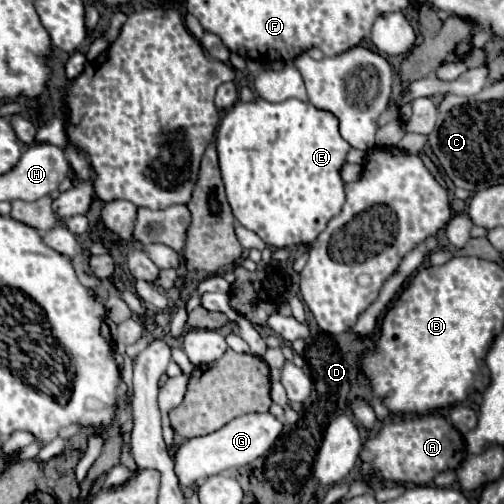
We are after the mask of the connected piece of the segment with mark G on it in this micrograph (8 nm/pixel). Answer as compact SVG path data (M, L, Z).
M258 413L258 415L236 417L214 433L186 439L184 443L176 447L172 455L180 489L190 489L210 475L218 475L222 471L238 469L246 463L252 463L254 459L264 455L274 445L280 433L282 433L282 423L276 417L272 417L270 413Z

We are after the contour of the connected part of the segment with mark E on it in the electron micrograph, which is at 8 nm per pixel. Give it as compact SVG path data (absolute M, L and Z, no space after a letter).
M256 99L254 103L236 101L220 121L218 133L218 159L220 171L224 173L226 197L234 217L250 231L254 231L270 247L290 247L296 243L312 243L324 229L326 223L338 215L344 203L344 185L340 169L346 161L350 145L338 133L338 119L318 111L312 103L288 99L284 103L268 103Z

